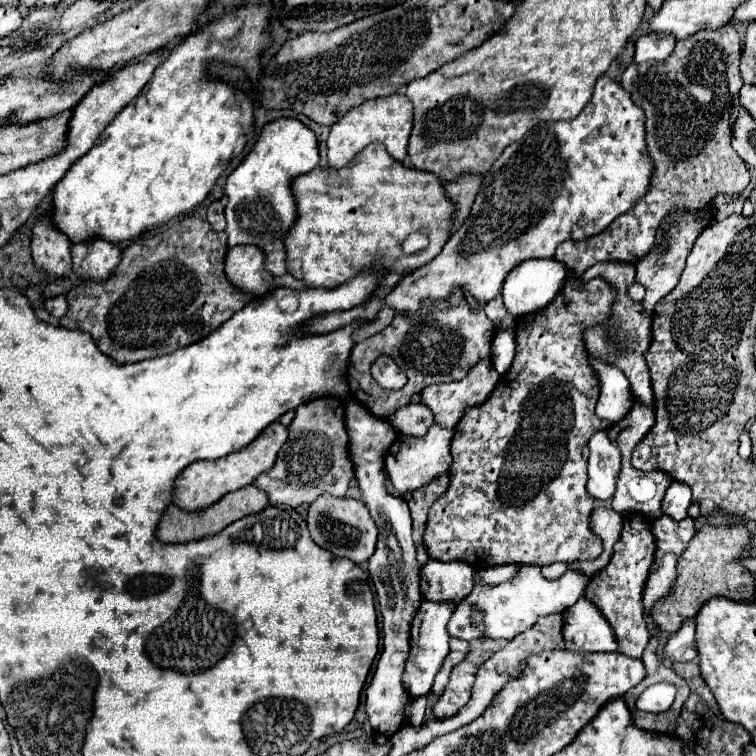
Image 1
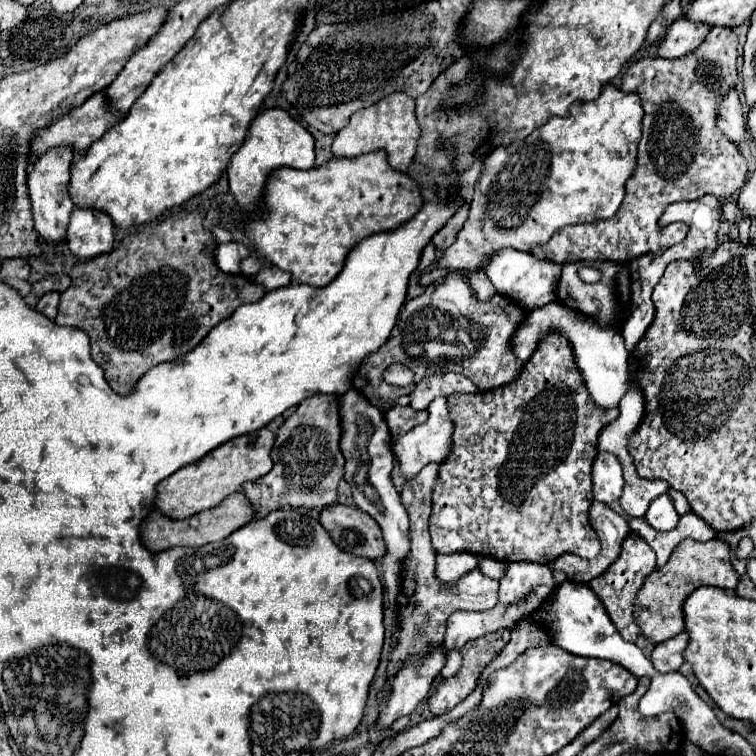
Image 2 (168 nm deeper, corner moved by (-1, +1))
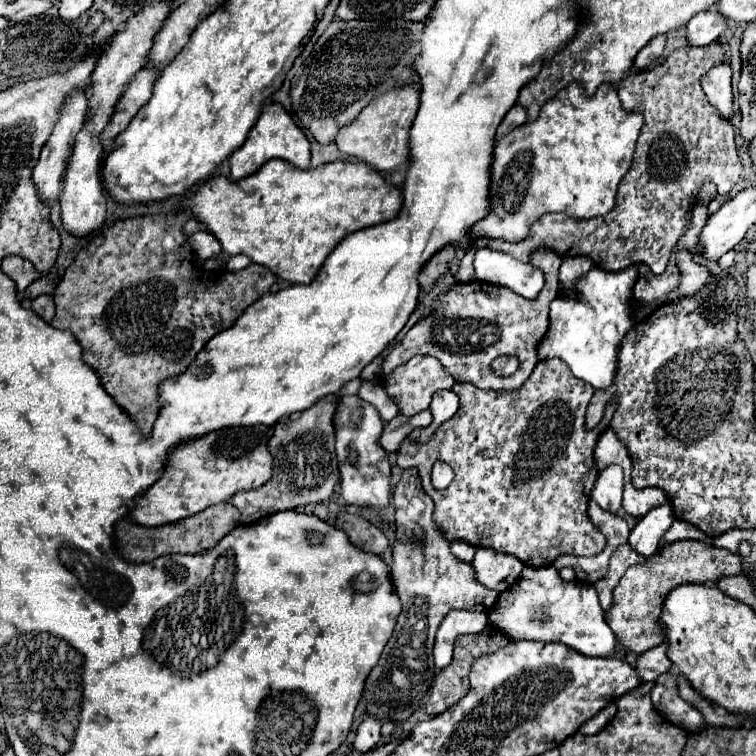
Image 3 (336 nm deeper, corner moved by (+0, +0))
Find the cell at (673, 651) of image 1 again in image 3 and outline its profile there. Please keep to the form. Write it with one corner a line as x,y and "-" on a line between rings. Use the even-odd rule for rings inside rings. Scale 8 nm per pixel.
664,642
662,646
656,646
656,648
640,654
636,670
638,670
638,676
644,682
656,680
660,674
664,674
664,672
668,672
672,668
672,662
666,656
666,652
668,652
668,644

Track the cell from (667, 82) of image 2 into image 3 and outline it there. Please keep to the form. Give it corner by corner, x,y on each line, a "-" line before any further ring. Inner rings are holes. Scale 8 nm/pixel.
714,40
714,42
708,44
706,48
678,48
678,50
674,50
662,64
658,64
658,66
654,66
654,68
644,68
644,70
638,70
638,72
630,72
630,74
620,82
620,86
618,86
618,96
620,96
620,100
622,100
624,110
628,110
628,112
630,112
630,110
632,110
632,112
634,112
634,110
636,110
636,112
642,112
642,116
644,116
644,126
642,126
640,136
638,136
638,142
636,142
636,152
634,152
632,168
628,170
628,174
626,174
626,176
622,178
622,182
620,182
620,188
618,188
618,194
616,194
616,208
614,208
612,212
608,212
606,216
590,218
590,220
574,220
574,218
570,218
570,216
566,216
566,214
546,214
546,216
542,216
538,222
532,224
530,236
528,236
526,240
522,240
522,242
518,242
518,244
488,242
488,246
494,248
494,250
504,250
506,254
510,254
510,256
514,256
516,260
522,260
522,262
528,262
530,256
532,256
536,250
548,248
548,250
554,250
554,252
556,252
558,256
562,256
562,258
566,258
566,256
588,256
588,258
594,260
594,264
596,264
598,268
602,268
602,270
612,270
612,272
616,272
616,270
624,270
624,268
628,268
628,266
632,266
632,264
648,264
654,274
662,274
664,268
666,268
666,264
668,264
668,258
670,258
674,246
678,244
678,240
680,240
680,236
686,232
686,228
690,226
692,210
694,210
694,206
696,206
700,188
702,188
706,182
714,182
720,194
728,194
728,192
732,190
732,186
740,180
742,162
740,162
738,150
736,150
734,128
732,128
732,124
730,124
728,120
722,120
722,118
714,112
714,108
712,108
710,102
706,100
706,94
702,92
702,84
700,84
700,78
702,78
710,68
714,68
714,66
718,66
718,64
722,64
722,62
724,62
724,46
722,46
720,40

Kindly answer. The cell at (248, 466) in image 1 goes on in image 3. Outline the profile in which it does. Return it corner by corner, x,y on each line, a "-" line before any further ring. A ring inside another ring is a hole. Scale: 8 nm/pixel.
224,428
178,446
166,464
158,482
154,482
138,500
130,518
142,526
162,526
206,510
208,506
230,500
240,490
266,484
274,476
274,462
268,452
268,434
264,428

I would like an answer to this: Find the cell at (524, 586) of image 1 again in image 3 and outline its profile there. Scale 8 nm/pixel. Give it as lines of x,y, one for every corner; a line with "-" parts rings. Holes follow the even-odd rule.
454,610
442,620
436,644
434,644
434,664
438,670
446,668
452,660
454,642
462,634
478,634
488,626
488,614
476,610

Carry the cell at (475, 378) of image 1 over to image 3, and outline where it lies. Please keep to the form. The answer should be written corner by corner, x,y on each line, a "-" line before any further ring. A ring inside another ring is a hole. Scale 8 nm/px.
414,356
412,360
408,360
400,368
396,368
390,374
390,378
384,380
384,388
396,400
396,404
398,404
402,414
414,416
414,414
418,414
418,412
422,412
422,410
426,410
430,406
432,394
436,390
452,388
454,382
456,382
454,376
436,358
432,358
432,356

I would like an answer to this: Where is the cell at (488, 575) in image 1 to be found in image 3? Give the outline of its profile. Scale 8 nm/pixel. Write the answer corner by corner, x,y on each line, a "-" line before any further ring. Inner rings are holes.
406,468
394,490
396,504
396,542
392,548
390,576
402,602
402,612
390,642
386,644
380,662
370,672
364,686
364,708
368,714
386,722
404,722
418,708
420,700
428,692
436,668
432,662
434,636
444,616
454,610
490,610
498,592
488,590
476,580
472,564
462,564
450,556
448,540
442,540
432,512
434,502
422,492
420,476
416,468

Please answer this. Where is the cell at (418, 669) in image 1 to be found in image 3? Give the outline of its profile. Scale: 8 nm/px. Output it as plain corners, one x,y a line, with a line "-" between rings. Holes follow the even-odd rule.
378,716
364,718
364,722
358,726
356,740
354,740
356,752
368,752
368,750
372,750
380,742
380,728
382,728
382,724
384,724
384,720
380,720

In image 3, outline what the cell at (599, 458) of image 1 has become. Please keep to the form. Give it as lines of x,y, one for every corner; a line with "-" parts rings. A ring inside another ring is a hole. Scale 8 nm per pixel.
608,466
600,470
594,490
592,490
592,498
600,504
600,508
616,512
622,506
622,490
624,490
622,468

